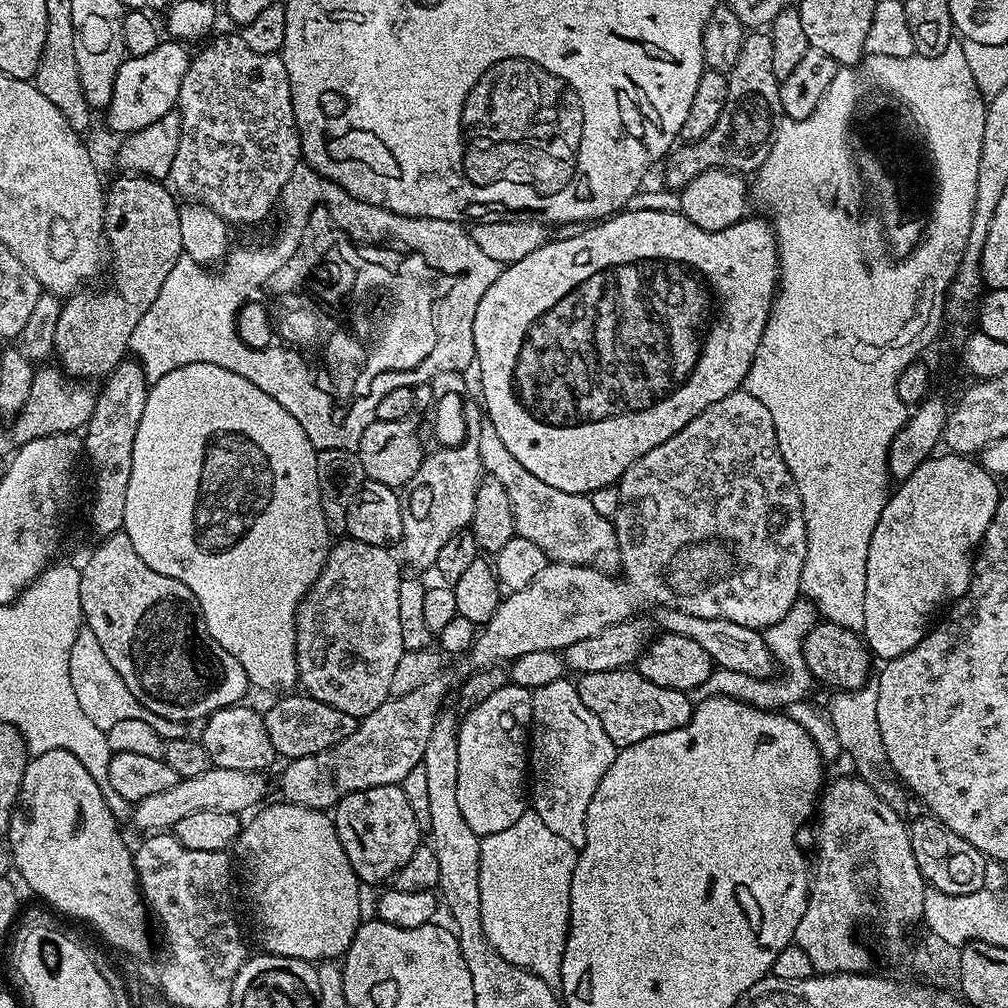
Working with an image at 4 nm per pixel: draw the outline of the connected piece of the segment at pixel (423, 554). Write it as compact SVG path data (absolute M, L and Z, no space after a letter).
M468 434L461 444L440 446L437 452L429 451L422 466L418 466L418 474L414 474L400 492L403 559L408 559L414 567L431 569L447 540L471 525L476 491L485 475L479 446L479 439Z

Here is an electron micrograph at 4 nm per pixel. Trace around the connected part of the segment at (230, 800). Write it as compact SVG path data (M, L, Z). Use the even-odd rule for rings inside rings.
M212 767L198 778L177 779L170 790L150 794L150 798L135 801L131 823L141 828L141 833L155 834L175 829L181 818L195 814L198 810L218 810L222 814L244 814L247 808L255 809L260 799L268 792L268 780L264 772L246 770L222 770ZM257 803L257 804L256 804ZM256 804L256 805L255 805Z

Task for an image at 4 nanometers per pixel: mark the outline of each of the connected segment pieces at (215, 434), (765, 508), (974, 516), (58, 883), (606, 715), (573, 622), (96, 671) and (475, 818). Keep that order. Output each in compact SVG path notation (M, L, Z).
M194 362L178 370L170 370L170 374L154 381L148 389L142 422L138 422L138 438L134 438L134 462L130 466L130 486L126 490L126 514L122 531L130 538L130 542L134 542L138 558L142 558L150 570L158 570L158 574L166 574L166 578L178 578L182 586L190 586L194 598L198 598L198 606L214 642L218 642L222 650L234 654L242 670L246 670L249 685L253 689L261 688L264 692L280 694L291 689L288 688L291 684L297 683L296 607L320 576L328 557L330 533L318 494L317 451L310 438L306 438L306 430L298 426L298 418L294 418L290 410L278 406L270 394L258 390L254 382L246 382L242 374L234 374L234 370L206 362Z
M743 391L731 392L727 401L734 402L735 406L730 406L731 404L706 406L706 410L702 410L702 414L698 414L689 424L682 426L678 434L654 446L654 450L635 460L621 474L618 481L620 505L614 517L620 547L620 563L629 586L638 595L653 600L653 605L661 608L684 608L688 614L698 614L698 618L722 618L738 622L738 626L763 630L786 618L790 606L794 606L794 602L801 595L802 566L808 560L808 531L804 521L802 497L796 493L796 483L780 453L774 430L774 418L770 418L770 410L759 409L760 428L756 428L755 418L748 413L749 397Z
M936 454L924 460L918 466L918 470L914 470L914 474L910 474L906 479L899 481L897 488L900 489L897 492L895 489L889 495L886 506L884 507L885 512L878 518L878 528L874 530L874 534L870 538L870 550L866 558L866 622L862 625L862 639L868 645L869 652L880 662L898 658L902 654L906 654L906 650L918 646L918 642L933 623L932 615L935 614L936 608L942 607L941 609L943 609L945 606L951 605L953 602L964 597L972 581L974 557L979 549L980 543L984 540L986 530L990 526L990 518L994 518L994 510L998 506L998 502L1002 499L1002 492L1000 492L999 486L996 485L999 484L997 477L987 472L983 464L964 454L940 455Z
M66 749L47 750L46 753L38 753L29 759L26 766L26 774L22 774L22 786L20 794L16 798L16 807L12 809L12 817L8 823L6 839L7 851L10 853L11 863L14 868L20 871L20 876L24 879L24 884L36 896L41 896L52 908L57 908L60 912L65 912L68 916L73 916L76 920L85 920L102 939L108 944L113 944L116 948L121 948L124 952L129 952L132 956L144 956L148 952L148 947L152 944L152 936L148 933L148 920L150 921L150 909L144 899L144 893L140 890L140 879L136 876L136 862L133 849L128 848L124 841L124 836L120 833L121 825L116 820L114 814L107 805L106 798L103 797L102 790L98 782L90 776L82 762L78 760Z
M632 666L586 673L575 681L575 685L578 698L582 698L590 714L602 722L606 738L610 738L618 750L634 746L634 742L642 742L642 738L650 738L666 730L678 730L678 726L686 726L692 717L694 705L689 693L654 686L650 678L642 678L642 674Z
M545 563L542 574L538 574L530 586L508 592L501 599L494 618L477 631L466 660L472 663L473 669L492 668L517 660L522 654L531 654L533 650L560 652L584 638L598 635L612 624L627 620L630 611L626 605L604 604L604 580L605 573L595 566Z
M86 626L80 628L76 640L74 640L70 651L69 668L70 679L80 706L85 715L98 728L108 731L115 723L122 722L123 719L140 718L142 721L148 720L158 731L158 736L163 738L165 742L189 737L190 732L188 732L189 725L187 723L164 721L160 716L151 715L149 709L138 702L134 694L131 694L130 688L126 686L126 682L122 681L106 654L103 653L102 646L99 645L94 632Z
M509 683L459 721L458 806L470 830L498 834L526 811L526 773L530 768L532 692Z

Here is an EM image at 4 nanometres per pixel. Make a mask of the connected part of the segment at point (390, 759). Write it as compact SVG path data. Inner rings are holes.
M447 674L430 678L423 686L418 686L418 690L382 702L378 710L357 723L350 738L338 742L333 748L288 760L280 776L280 792L284 795L281 797L289 804L332 810L351 792L370 790L374 786L403 785L406 774L424 759L430 730L434 730L434 722L441 708L445 707L447 700L444 699L451 688L453 691L454 680L452 684Z

